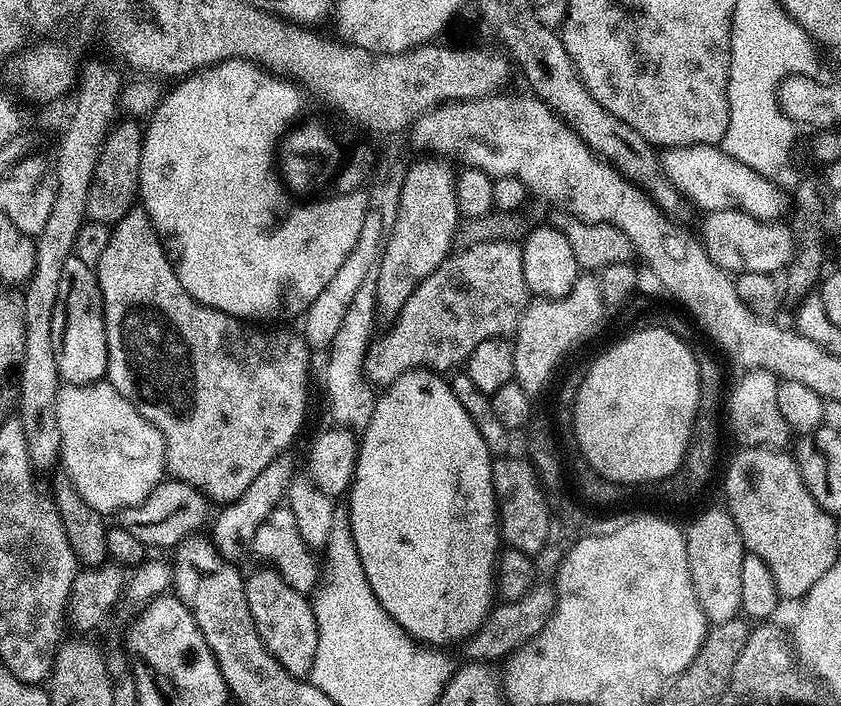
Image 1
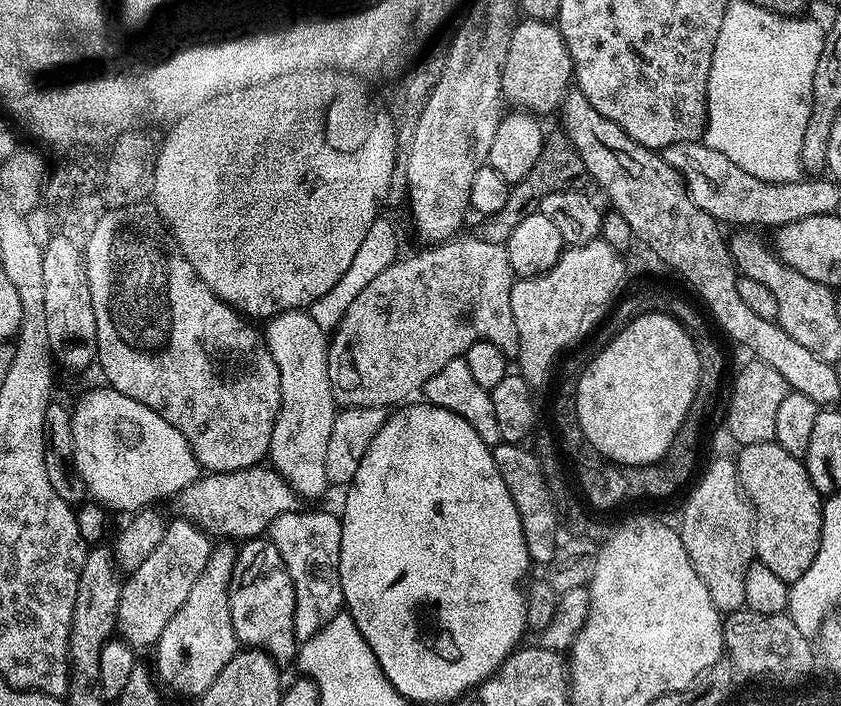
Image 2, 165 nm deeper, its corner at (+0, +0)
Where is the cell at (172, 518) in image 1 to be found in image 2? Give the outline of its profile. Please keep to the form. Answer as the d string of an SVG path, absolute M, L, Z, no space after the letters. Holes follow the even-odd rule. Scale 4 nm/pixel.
M257 466L243 468L238 472L203 475L189 488L180 491L178 503L179 515L197 524L209 536L216 538L220 535L220 538L243 542L263 537L279 516L297 511L298 497L275 468Z

